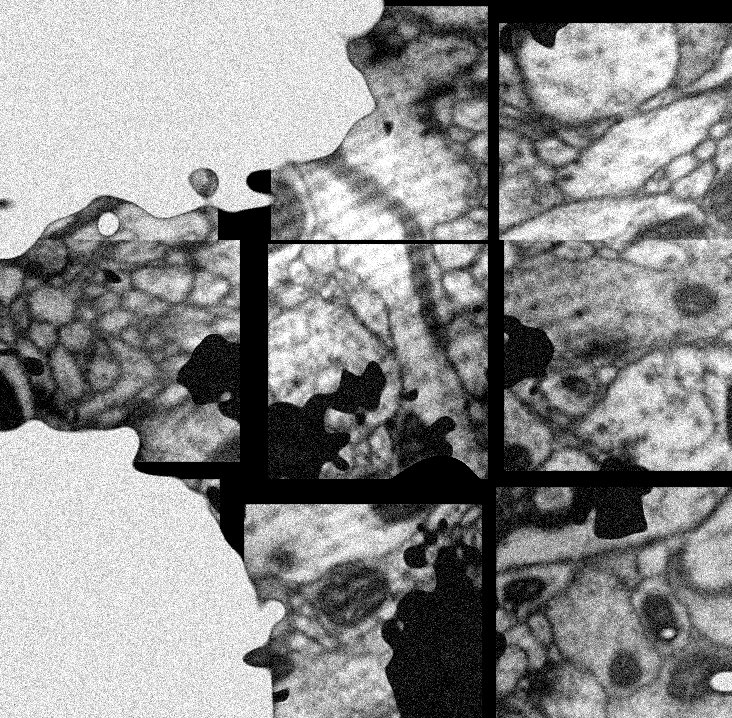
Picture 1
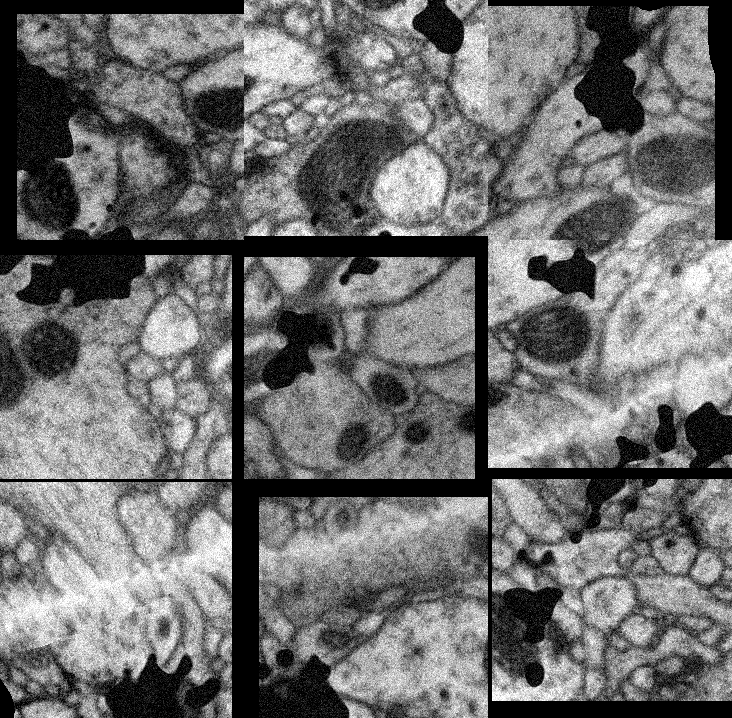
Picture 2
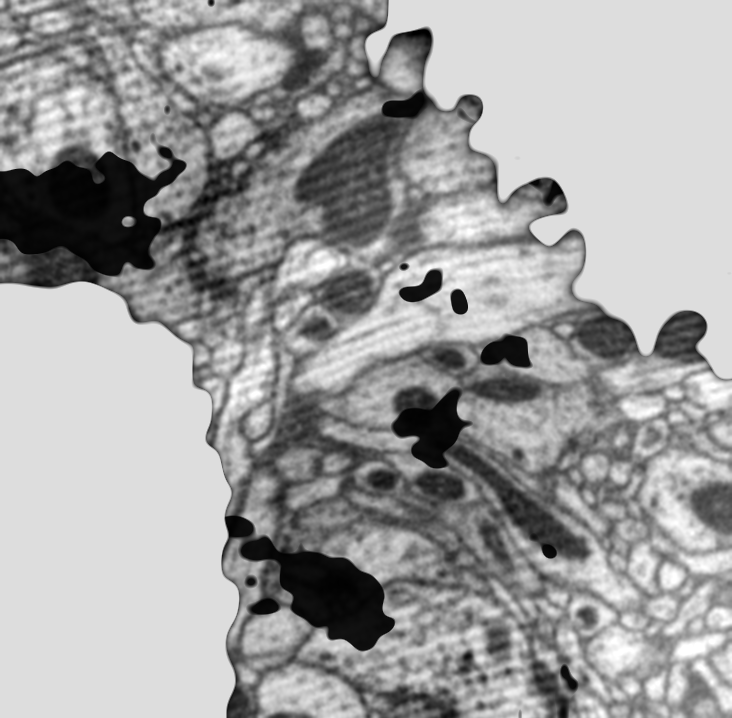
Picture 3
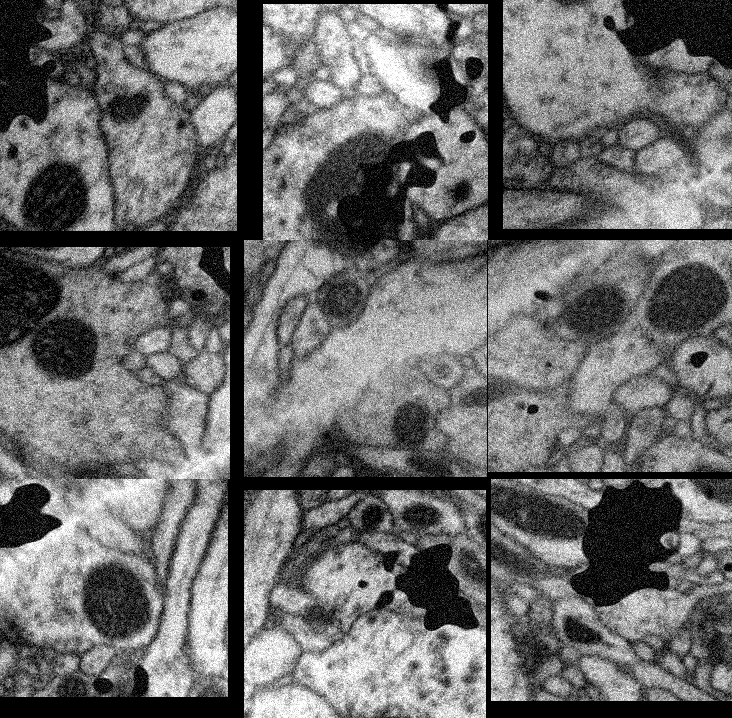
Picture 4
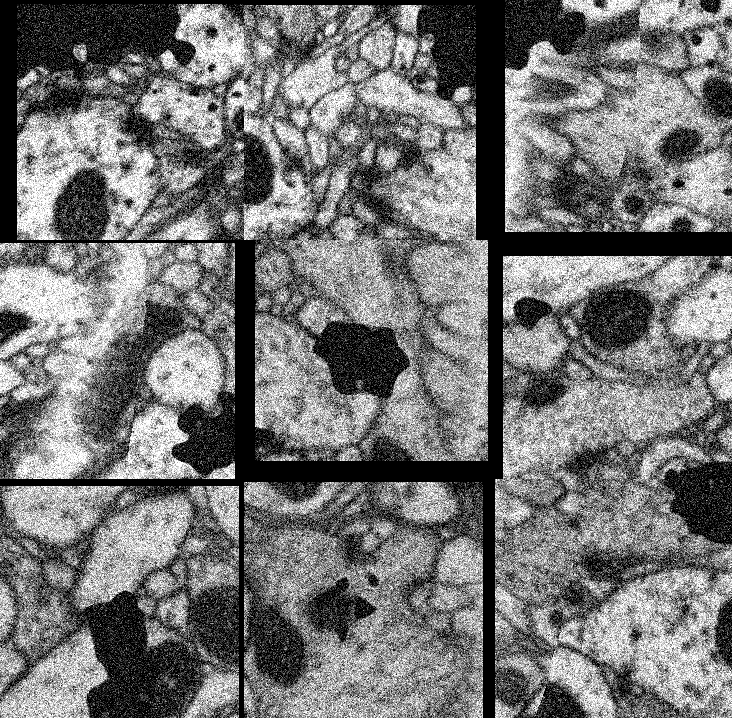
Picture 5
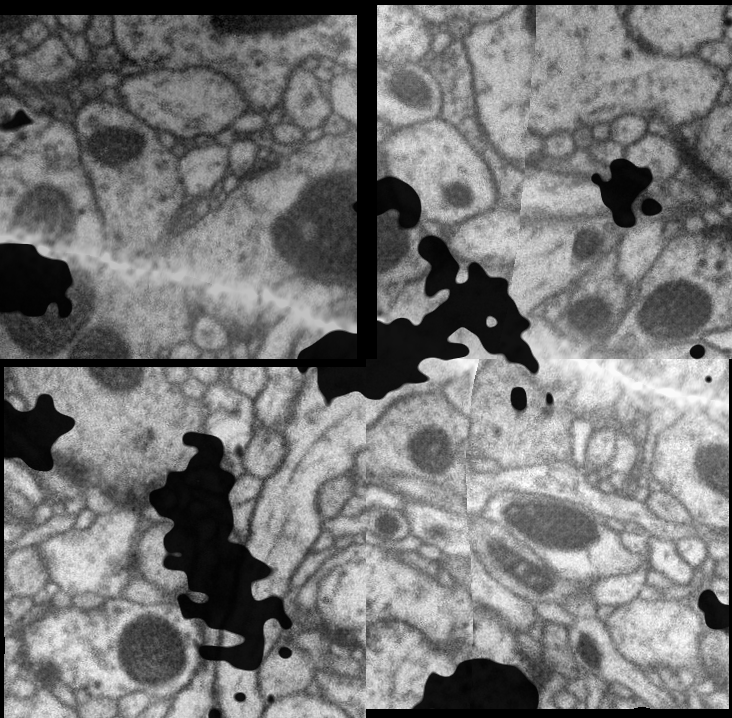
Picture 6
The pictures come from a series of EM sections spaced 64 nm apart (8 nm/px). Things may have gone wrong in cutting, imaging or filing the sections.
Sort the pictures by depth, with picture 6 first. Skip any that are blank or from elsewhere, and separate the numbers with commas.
6, 4, 3, 2, 5, 1

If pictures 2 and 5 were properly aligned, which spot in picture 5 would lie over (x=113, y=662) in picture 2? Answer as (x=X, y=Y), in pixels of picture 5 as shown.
(x=305, y=429)

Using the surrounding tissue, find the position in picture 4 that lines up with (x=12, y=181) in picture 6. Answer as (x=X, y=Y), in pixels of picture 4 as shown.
(x=27, y=158)

